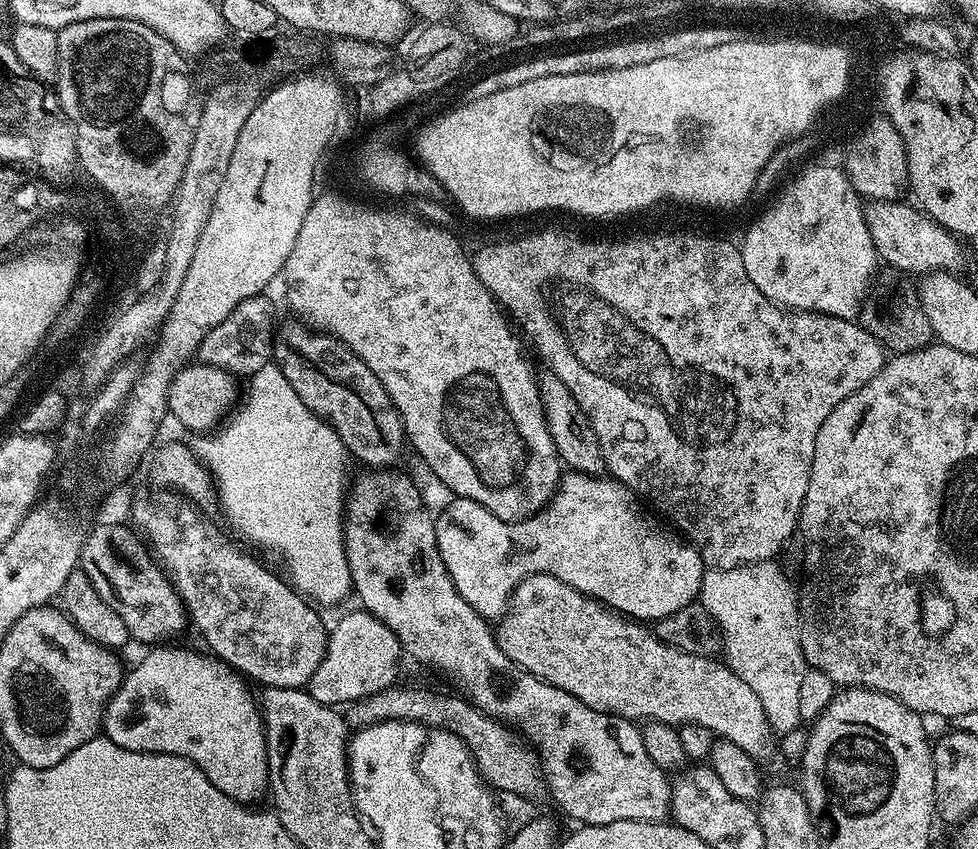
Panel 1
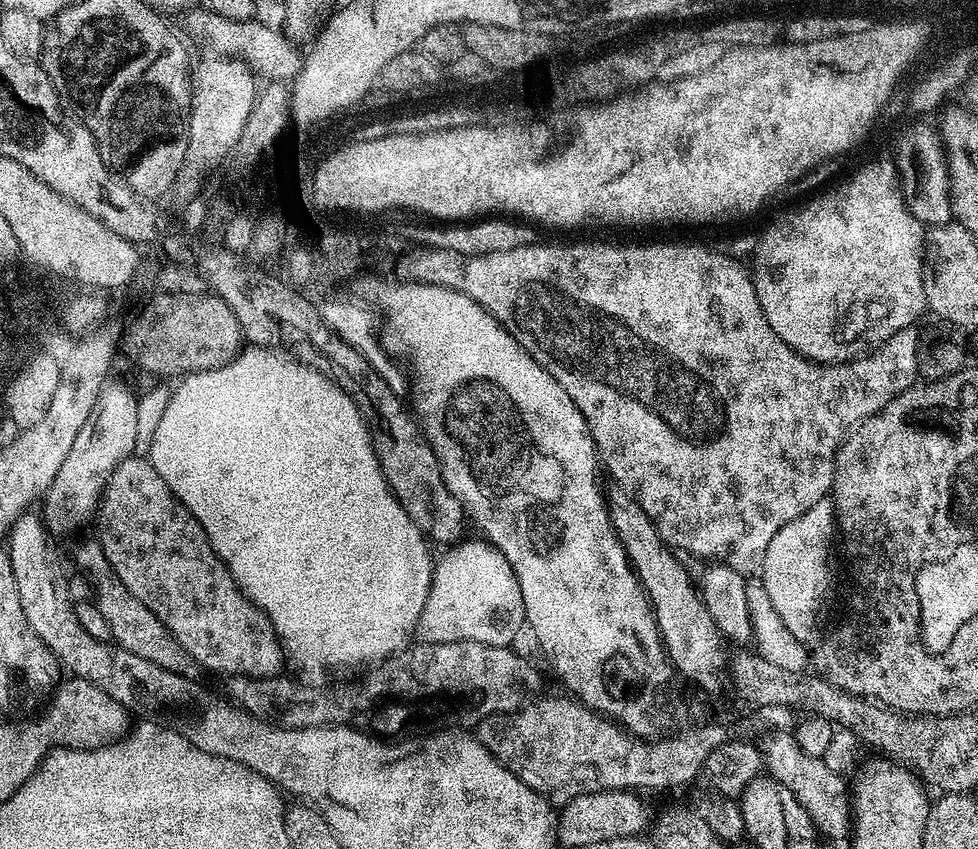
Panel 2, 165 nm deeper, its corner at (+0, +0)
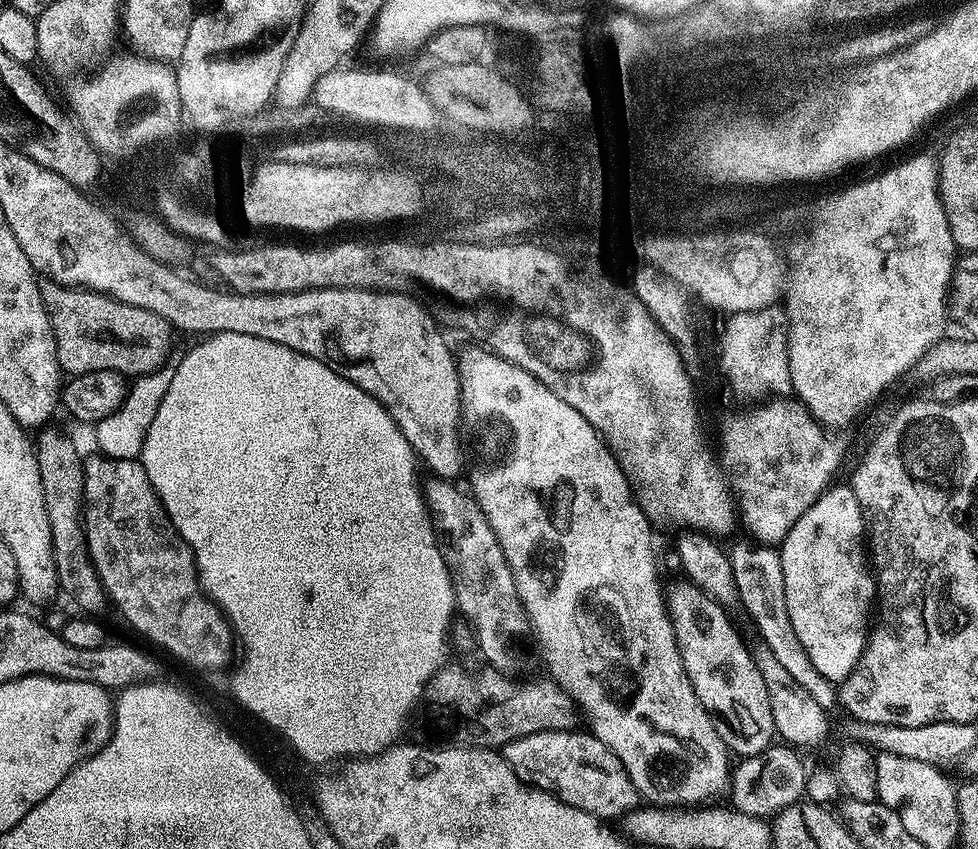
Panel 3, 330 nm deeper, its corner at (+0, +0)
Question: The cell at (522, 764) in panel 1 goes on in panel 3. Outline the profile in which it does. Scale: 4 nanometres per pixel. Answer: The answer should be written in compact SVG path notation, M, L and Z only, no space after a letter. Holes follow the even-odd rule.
M580 731L535 732L529 736L512 740L502 749L504 761L511 766L514 774L518 774L518 778L522 782L532 785L533 788L551 792L559 796L562 802L566 802L578 810L586 810L590 814L600 817L601 821L615 821L615 816L620 816L623 812L631 813L641 803L640 795L636 793L634 782L630 782L622 762L618 762L616 755L591 731Z

